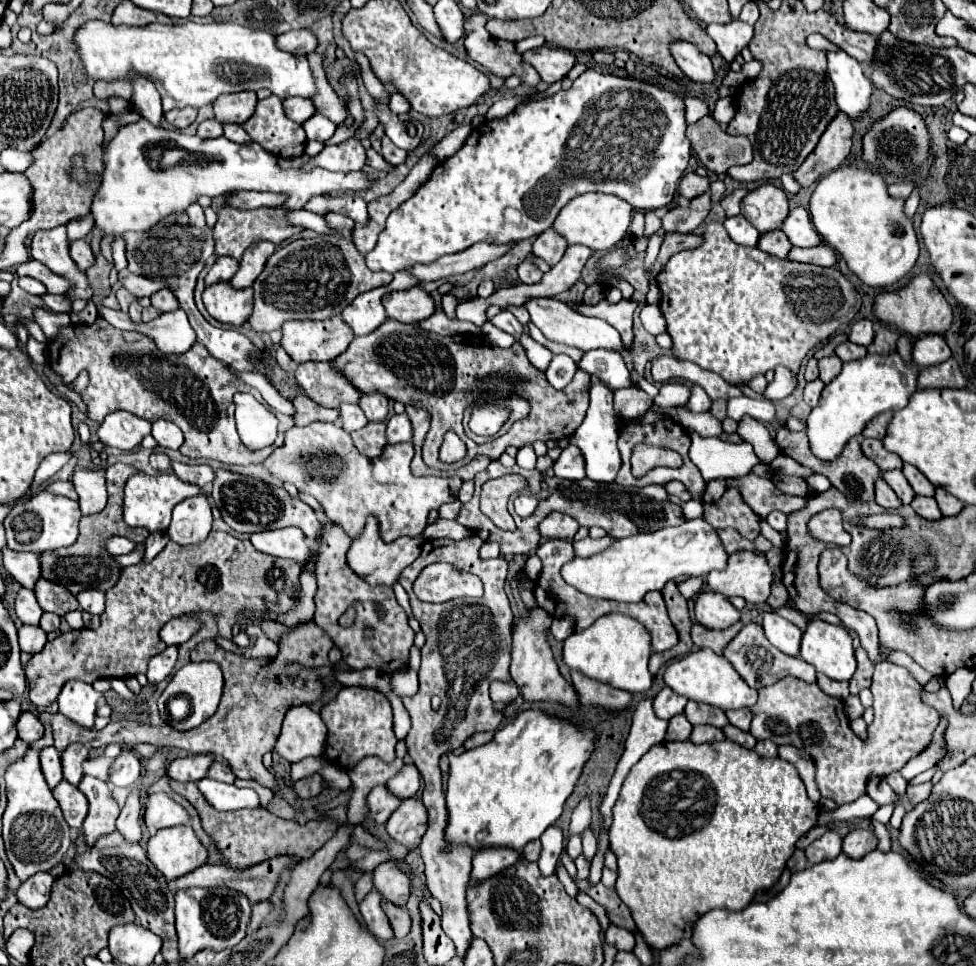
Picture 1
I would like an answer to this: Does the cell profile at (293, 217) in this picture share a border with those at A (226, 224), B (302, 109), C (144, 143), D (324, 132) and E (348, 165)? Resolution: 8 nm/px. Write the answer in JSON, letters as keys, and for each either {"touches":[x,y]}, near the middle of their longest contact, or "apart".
{"A":{"touches":[290,222]},"B":"apart","C":{"touches":[295,209]},"D":"apart","E":"apart"}

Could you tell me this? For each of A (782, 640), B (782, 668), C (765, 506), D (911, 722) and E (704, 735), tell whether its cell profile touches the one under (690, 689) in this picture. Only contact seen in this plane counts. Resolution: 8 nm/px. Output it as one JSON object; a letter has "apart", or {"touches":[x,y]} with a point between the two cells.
{"A":"apart","B":{"touches":[738,673]},"C":"apart","D":{"touches":[756,699]},"E":"apart"}

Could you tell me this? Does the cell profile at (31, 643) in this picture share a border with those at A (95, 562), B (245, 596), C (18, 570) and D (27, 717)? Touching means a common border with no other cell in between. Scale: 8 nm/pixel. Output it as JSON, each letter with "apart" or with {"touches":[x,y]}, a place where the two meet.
{"A":"apart","B":{"touches":[40,650]},"C":"apart","D":"apart"}

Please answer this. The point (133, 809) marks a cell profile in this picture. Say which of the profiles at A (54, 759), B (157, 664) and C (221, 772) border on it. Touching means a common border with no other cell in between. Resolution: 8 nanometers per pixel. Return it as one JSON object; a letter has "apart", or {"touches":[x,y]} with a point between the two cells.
{"A":"apart","B":"apart","C":"apart"}

